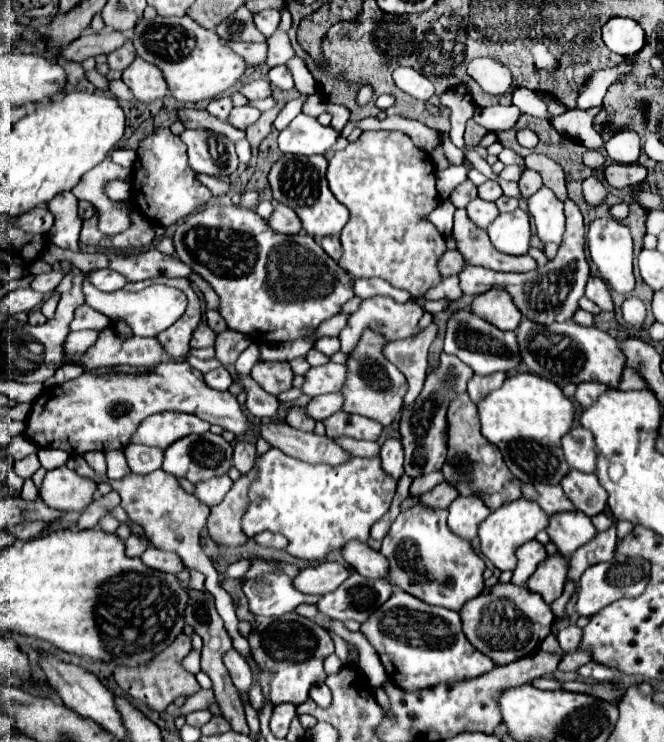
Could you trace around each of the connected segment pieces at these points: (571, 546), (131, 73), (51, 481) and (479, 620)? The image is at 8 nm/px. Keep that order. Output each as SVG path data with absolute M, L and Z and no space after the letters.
M563 512L551 516L547 534L551 536L551 542L557 544L559 552L563 556L573 554L581 544L587 544L593 540L593 534L597 534L595 526L591 524L591 518L581 512Z
M135 58L135 62L123 72L123 82L133 90L135 98L141 102L165 98L169 92L161 70L141 58Z
M61 466L47 472L39 492L43 502L53 510L81 512L87 504L91 504L97 492L97 482L93 482L91 478L79 476L67 466Z
M501 582L491 588L483 588L481 596L475 596L469 604L465 604L459 616L467 640L481 654L489 656L497 666L511 664L521 656L537 652L543 638L551 632L553 626L551 608L543 602L541 596L529 592L525 586L513 586Z

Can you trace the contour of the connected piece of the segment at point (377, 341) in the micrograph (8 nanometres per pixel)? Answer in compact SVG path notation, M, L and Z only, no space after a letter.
M367 330L351 354L351 360L347 362L347 380L343 386L343 396L345 396L345 412L351 414L361 414L371 420L377 420L383 426L389 426L399 410L403 408L403 396L407 392L407 380L405 376L389 362L383 358L381 348L387 344L387 340L371 330Z

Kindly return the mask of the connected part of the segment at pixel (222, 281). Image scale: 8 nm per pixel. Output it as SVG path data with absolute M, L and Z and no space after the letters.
M233 204L205 206L177 226L173 244L179 260L189 264L193 272L201 274L219 294L219 314L225 318L227 326L255 338L255 344L313 338L319 324L339 314L343 304L355 296L353 278L331 256L325 256L325 250L313 240L313 236L307 232L299 232L295 236L273 232L255 210Z

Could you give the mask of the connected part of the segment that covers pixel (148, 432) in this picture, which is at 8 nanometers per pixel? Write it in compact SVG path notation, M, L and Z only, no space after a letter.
M161 412L145 418L137 428L137 432L133 434L131 442L167 448L169 444L173 444L183 436L201 434L207 430L209 430L209 422L197 416L189 416L183 412Z

